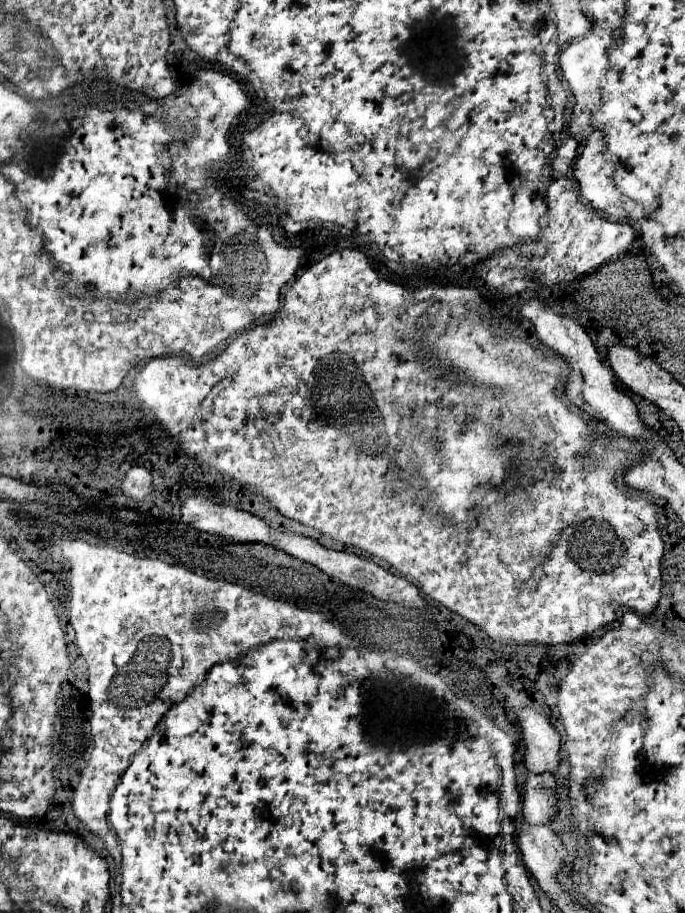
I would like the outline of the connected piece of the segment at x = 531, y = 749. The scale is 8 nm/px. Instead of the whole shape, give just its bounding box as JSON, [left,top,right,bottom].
[518,707,560,771]

